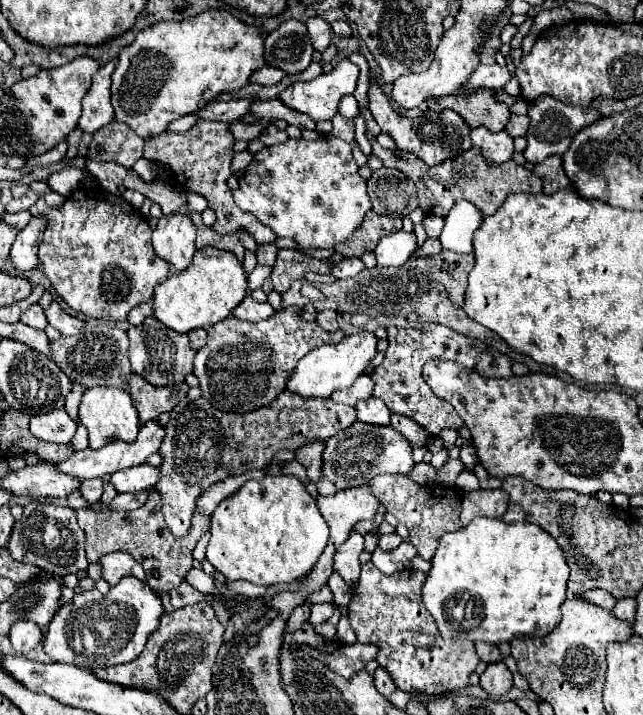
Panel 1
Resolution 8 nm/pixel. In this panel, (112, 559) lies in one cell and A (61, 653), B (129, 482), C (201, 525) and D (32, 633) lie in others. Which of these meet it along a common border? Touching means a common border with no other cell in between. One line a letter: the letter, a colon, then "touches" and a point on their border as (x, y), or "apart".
A: touches (130, 576)
B: apart
C: touches (132, 557)
D: apart

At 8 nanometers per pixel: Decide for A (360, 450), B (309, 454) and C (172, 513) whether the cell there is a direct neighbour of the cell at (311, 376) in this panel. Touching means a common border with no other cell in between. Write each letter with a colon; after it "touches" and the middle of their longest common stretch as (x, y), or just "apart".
A: apart
B: apart
C: touches (306, 396)

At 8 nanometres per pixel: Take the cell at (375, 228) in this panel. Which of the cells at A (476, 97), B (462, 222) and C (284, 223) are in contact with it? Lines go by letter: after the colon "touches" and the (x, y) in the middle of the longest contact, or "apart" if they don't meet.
A: apart
B: apart
C: touches (354, 230)

